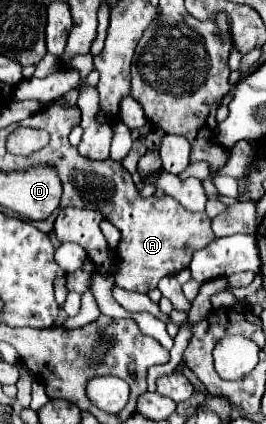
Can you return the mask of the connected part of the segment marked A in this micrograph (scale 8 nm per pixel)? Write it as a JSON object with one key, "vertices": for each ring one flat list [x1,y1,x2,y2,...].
{"vertices":[[48,103,38,113,24,119,20,125,46,129,50,133,50,143,36,151,36,163,48,163,58,169,58,175,64,185,60,207,96,207,100,209,108,221,112,221,120,233,118,257,120,267,116,267,116,285,128,291,150,291,158,285,162,277,168,275,168,263,172,265,172,273,186,269,192,253,196,249,206,247,216,235,210,229,210,219,206,213,194,213,194,223,190,223,190,211,186,211,176,199,170,195,156,199,140,199,138,189,126,169,118,161,106,159,106,163,96,163,82,157,70,143,68,135,74,125,80,125,80,109,76,105,66,103]]}

